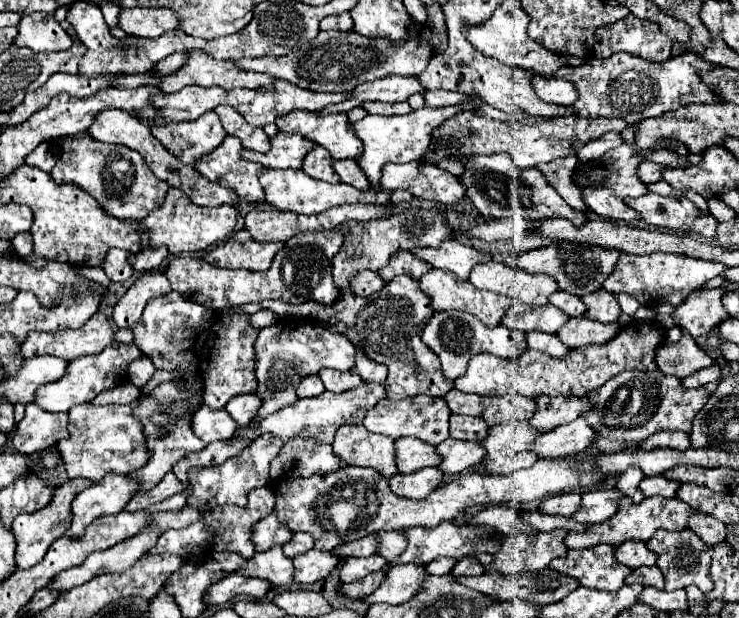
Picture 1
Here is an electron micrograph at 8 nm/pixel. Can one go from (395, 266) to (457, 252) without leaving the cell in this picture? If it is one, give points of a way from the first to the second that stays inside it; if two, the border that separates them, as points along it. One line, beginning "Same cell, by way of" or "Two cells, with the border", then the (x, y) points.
Two cells, with the border (412, 250), (412, 252), (417, 257), (419, 257), (419, 259), (427, 261), (427, 263), (431, 264), (434, 268)

